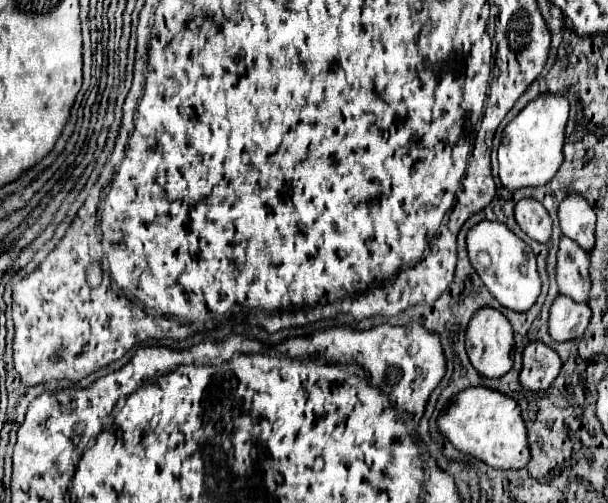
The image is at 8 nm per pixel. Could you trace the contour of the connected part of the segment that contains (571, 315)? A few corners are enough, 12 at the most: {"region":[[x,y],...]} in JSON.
{"region":[[560,295],[550,307],[548,333],[556,343],[584,335],[586,303]]}

